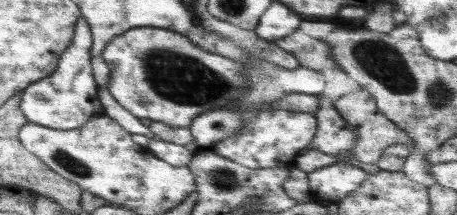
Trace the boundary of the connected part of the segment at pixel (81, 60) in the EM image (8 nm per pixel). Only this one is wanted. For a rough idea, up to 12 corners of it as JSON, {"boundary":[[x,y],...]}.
{"boundary":[[76,23],[56,71],[22,90],[28,123],[82,127],[105,115],[89,24]]}

